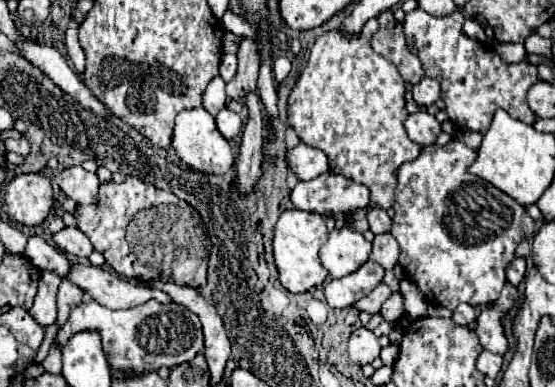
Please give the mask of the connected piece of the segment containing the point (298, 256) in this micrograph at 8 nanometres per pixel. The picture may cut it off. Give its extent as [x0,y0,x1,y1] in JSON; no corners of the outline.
[273,209,329,293]

